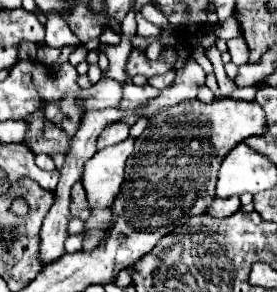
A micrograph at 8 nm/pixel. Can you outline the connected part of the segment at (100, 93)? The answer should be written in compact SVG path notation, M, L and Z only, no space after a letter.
M100 79L96 85L78 93L78 105L84 111L100 111L106 107L118 107L122 99L122 83L114 79Z

